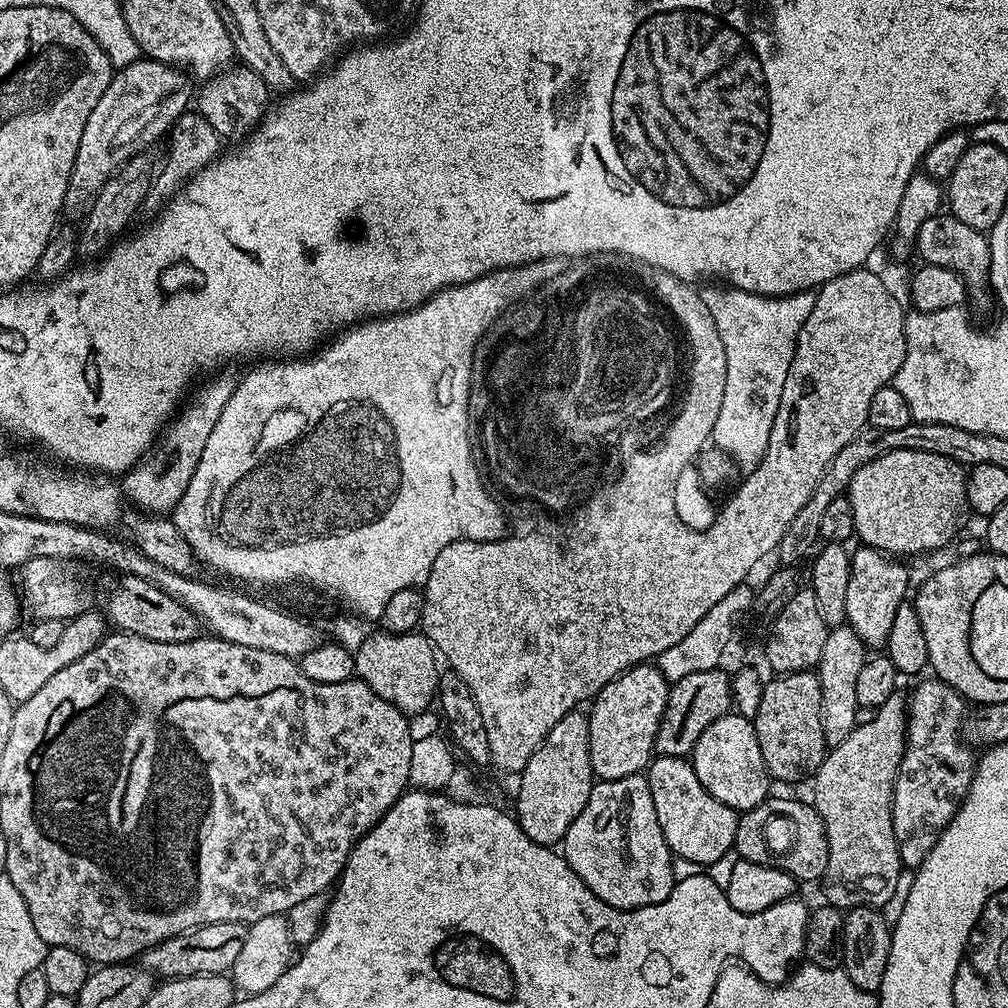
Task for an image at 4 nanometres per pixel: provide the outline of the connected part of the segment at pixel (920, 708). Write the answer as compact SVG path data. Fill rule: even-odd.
M935 678L923 680L919 681L921 684L913 690L912 696L910 692L904 757L896 775L894 794L892 795L894 838L898 842L900 863L908 870L919 868L921 862L930 854L932 847L940 841L940 836L946 830L948 823L954 818L954 814L960 808L960 803L964 801L970 790L972 779L976 773L977 761L977 757L972 756L973 749L962 739L962 725L966 720L964 697L953 690L946 682Z

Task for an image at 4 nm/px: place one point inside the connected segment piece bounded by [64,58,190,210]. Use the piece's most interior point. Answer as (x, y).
(144, 99)

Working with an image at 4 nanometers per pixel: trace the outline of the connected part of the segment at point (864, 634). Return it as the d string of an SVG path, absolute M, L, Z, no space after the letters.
M867 546L857 547L857 552L851 553L852 573L850 586L846 586L846 624L858 634L865 649L880 650L885 647L890 638L890 626L894 623L894 614L898 614L898 606L905 603L908 592L908 572L903 568L899 559L893 558L876 548Z

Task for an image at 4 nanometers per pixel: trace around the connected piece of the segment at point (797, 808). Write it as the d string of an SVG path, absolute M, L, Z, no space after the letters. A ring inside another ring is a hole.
M769 798L737 819L734 850L742 860L789 872L797 882L819 881L828 861L826 826L811 803Z

